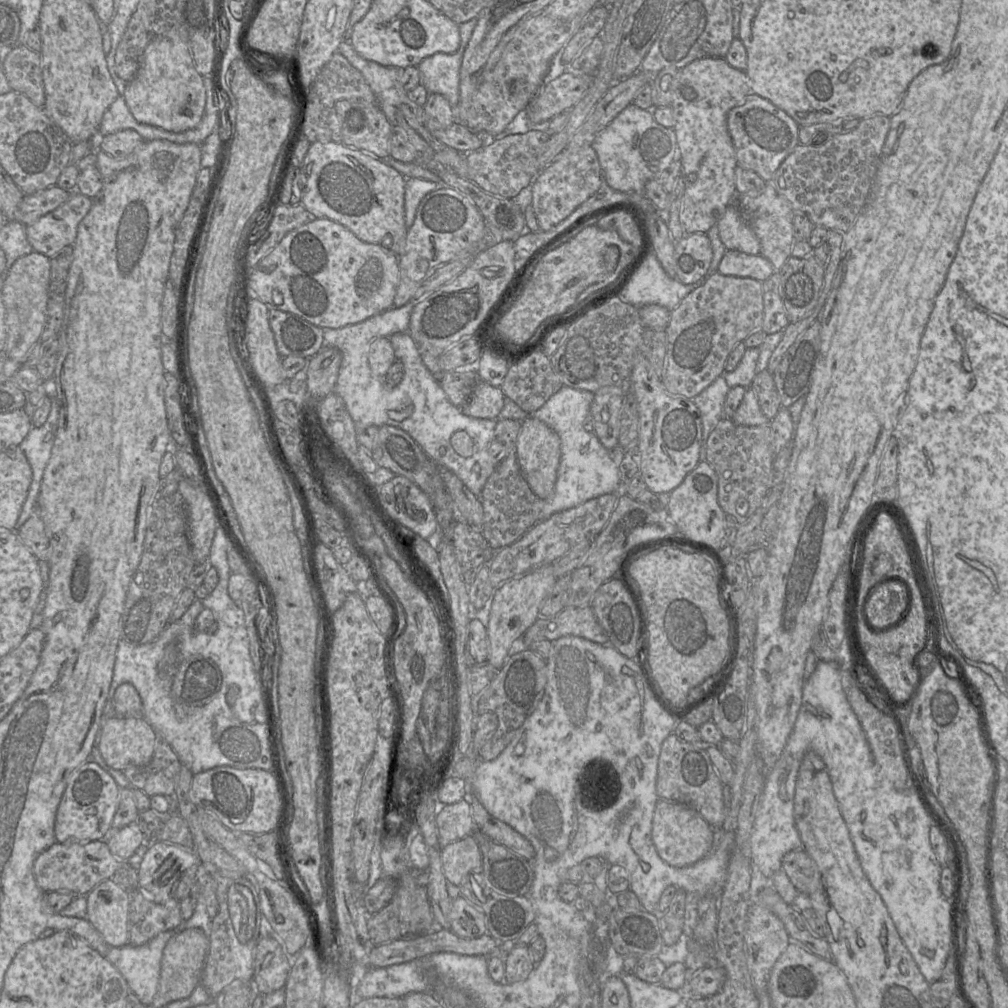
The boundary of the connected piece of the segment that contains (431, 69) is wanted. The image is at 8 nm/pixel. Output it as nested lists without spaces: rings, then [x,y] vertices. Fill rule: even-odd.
[[[471,19],[458,25],[460,31],[458,50],[452,54],[435,53],[424,58],[417,66],[420,72],[420,85],[423,85],[429,94],[443,95],[454,109],[456,120],[460,97],[462,58],[477,25],[477,19]]]

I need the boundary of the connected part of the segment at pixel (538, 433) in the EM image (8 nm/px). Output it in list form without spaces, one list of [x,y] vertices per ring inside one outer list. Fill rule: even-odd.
[[[528,416],[522,421],[516,441],[516,455],[521,473],[531,490],[545,500],[554,492],[557,471],[561,458],[561,440],[559,435],[541,420]]]

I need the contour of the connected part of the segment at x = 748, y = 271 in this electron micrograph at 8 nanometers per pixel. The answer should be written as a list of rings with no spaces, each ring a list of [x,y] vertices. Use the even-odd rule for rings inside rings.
[[[727,250],[717,271],[725,276],[752,278],[763,282],[774,274],[775,269],[771,262],[761,254]]]

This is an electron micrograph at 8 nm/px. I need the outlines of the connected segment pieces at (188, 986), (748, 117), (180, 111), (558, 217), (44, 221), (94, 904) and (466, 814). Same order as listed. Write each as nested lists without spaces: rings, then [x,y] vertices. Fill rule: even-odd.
[[[188,928],[171,937],[163,950],[157,995],[164,997],[166,1004],[187,998],[200,984],[209,948],[209,939],[198,928]]]
[[[754,93],[728,112],[727,125],[735,147],[737,165],[756,172],[764,181],[772,179],[785,158],[800,144],[800,124],[784,110]]]
[[[169,28],[146,46],[135,77],[126,81],[126,104],[138,122],[171,132],[195,128],[206,106],[204,77],[197,72],[187,44],[185,28]]]
[[[592,146],[581,147],[576,153],[565,150],[547,165],[530,186],[531,206],[541,231],[550,231],[575,209],[595,194],[602,184],[602,169]]]
[[[71,192],[65,203],[26,226],[27,241],[34,252],[51,258],[75,242],[78,225],[91,209],[93,199]]]
[[[106,879],[96,885],[86,896],[86,919],[102,934],[111,947],[128,943],[128,911],[130,893]]]
[[[462,799],[456,803],[440,806],[436,815],[438,839],[441,847],[463,839],[476,830],[472,808]]]

